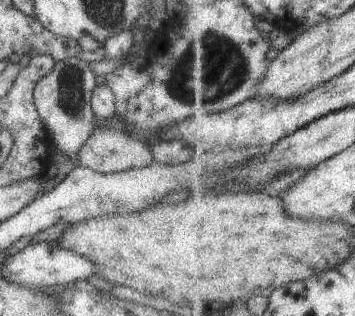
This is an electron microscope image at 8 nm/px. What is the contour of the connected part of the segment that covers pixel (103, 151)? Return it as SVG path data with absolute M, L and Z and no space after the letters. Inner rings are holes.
M95 128L76 154L78 166L96 173L116 173L150 165L156 152L137 137L113 128Z

